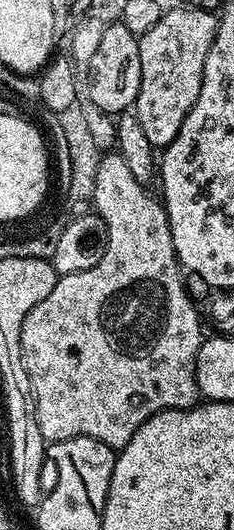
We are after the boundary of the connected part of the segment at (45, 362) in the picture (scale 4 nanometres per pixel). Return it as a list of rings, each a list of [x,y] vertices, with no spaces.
[[[110,151],[101,158],[95,175],[95,193],[92,202],[93,212],[99,213],[108,227],[108,247],[104,251],[104,259],[96,263],[96,267],[85,269],[79,273],[67,273],[59,276],[56,287],[52,292],[24,319],[24,327],[20,331],[20,347],[22,348],[22,362],[28,371],[28,379],[31,381],[31,391],[34,393],[35,415],[43,439],[47,443],[72,439],[73,437],[91,437],[100,443],[104,443],[109,449],[120,451],[136,435],[138,428],[152,415],[162,412],[164,409],[191,409],[199,404],[200,394],[194,364],[196,355],[200,351],[204,340],[202,333],[202,321],[198,318],[198,309],[190,302],[186,294],[186,285],[182,282],[184,270],[178,264],[178,256],[172,243],[172,231],[168,223],[166,206],[157,196],[150,194],[151,190],[139,183],[128,171],[128,163],[124,163],[122,156],[117,151]]]

